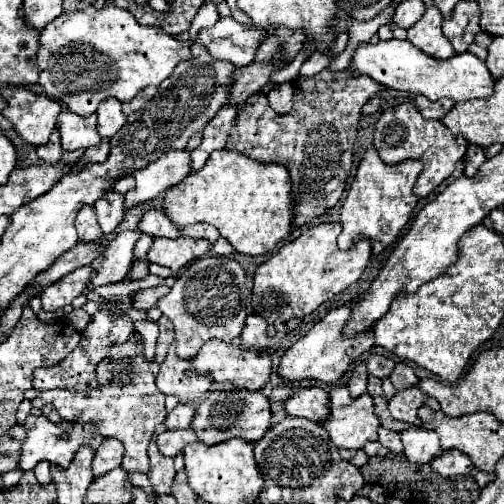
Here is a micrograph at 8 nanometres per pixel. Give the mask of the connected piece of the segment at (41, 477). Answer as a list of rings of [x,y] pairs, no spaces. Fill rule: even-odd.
[[[41,461],[41,463],[33,469],[33,473],[35,473],[35,477],[37,477],[37,481],[39,481],[39,483],[51,483],[51,473],[49,473],[49,467],[51,467],[51,463]]]

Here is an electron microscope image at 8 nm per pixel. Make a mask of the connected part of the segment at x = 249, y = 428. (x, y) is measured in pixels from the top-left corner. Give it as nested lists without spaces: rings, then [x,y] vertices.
[[[229,389],[229,391],[209,391],[209,395],[201,401],[197,415],[193,419],[193,429],[197,431],[199,441],[203,443],[219,443],[233,437],[245,437],[247,441],[257,441],[271,427],[271,407],[269,399],[261,391],[249,389]]]

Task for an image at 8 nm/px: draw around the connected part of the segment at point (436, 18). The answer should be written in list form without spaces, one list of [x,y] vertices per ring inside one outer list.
[[[429,7],[425,11],[425,15],[407,29],[407,39],[419,47],[421,51],[425,51],[429,57],[435,59],[449,59],[455,55],[453,45],[447,41],[447,37],[441,31],[441,21],[443,15],[437,7]]]

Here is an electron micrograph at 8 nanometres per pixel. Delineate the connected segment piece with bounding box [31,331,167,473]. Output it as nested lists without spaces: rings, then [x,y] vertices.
[[[137,331],[123,345],[115,345],[109,349],[107,359],[97,365],[97,389],[87,389],[83,393],[69,393],[67,389],[53,389],[39,393],[31,403],[41,409],[43,405],[53,405],[63,419],[69,421],[93,421],[103,437],[117,437],[125,445],[125,457],[121,467],[129,471],[149,473],[149,457],[147,447],[153,437],[155,427],[165,419],[165,395],[157,389],[155,377],[159,363],[145,359],[143,341]]]

